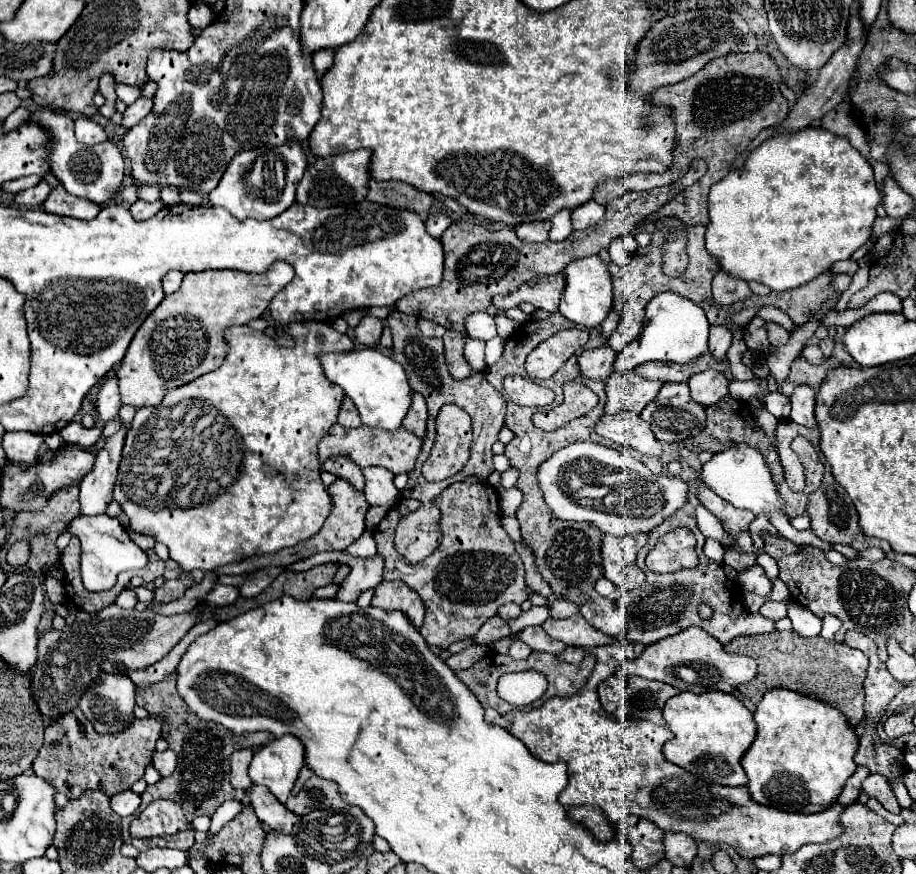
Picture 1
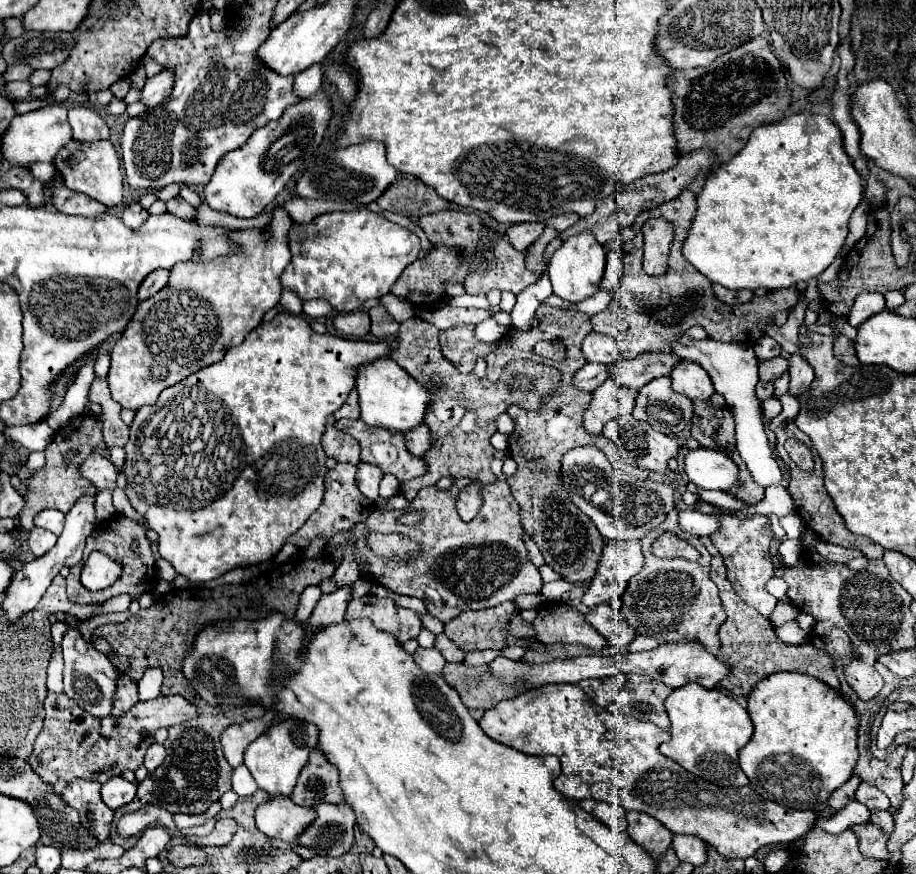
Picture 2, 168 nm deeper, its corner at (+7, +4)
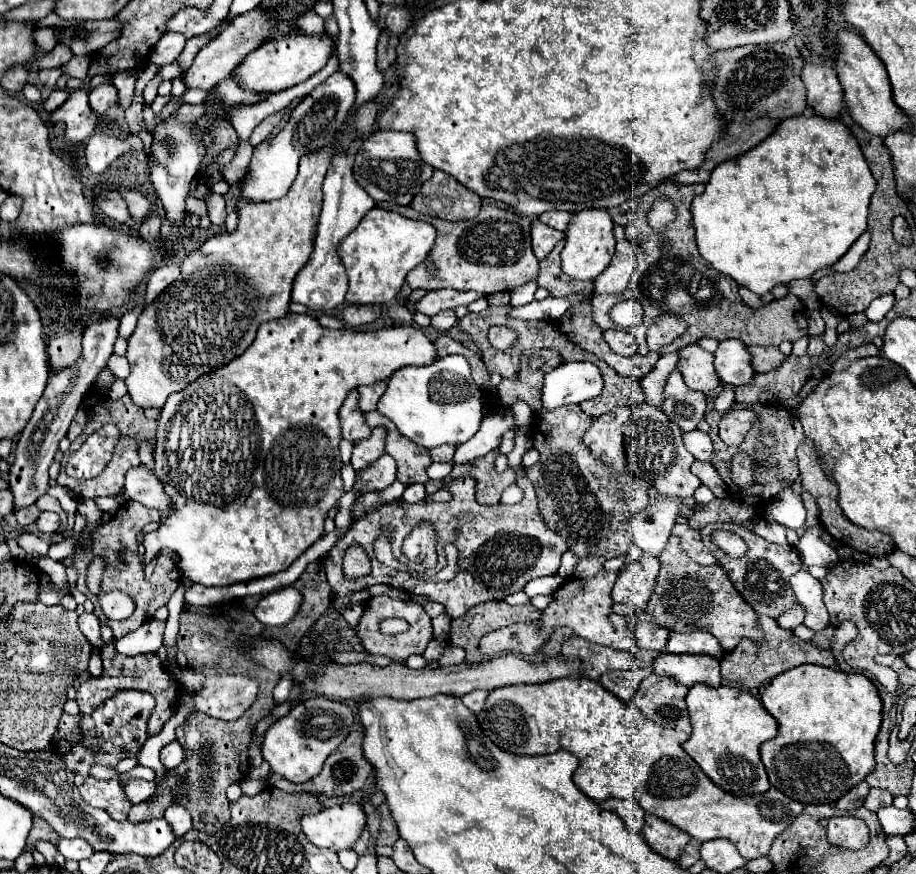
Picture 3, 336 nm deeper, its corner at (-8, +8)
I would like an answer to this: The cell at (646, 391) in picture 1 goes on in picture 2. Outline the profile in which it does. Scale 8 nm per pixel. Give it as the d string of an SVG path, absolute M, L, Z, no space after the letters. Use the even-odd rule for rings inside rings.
M612 377L606 379L596 391L590 407L584 413L584 429L590 435L600 435L602 427L618 415L632 413L636 391L620 387Z

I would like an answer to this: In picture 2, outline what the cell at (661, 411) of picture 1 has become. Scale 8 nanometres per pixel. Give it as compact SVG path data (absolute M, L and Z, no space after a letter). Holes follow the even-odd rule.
M660 377L652 383L646 383L636 395L632 415L666 435L678 435L690 423L694 409L692 401L672 391L670 385L670 377Z

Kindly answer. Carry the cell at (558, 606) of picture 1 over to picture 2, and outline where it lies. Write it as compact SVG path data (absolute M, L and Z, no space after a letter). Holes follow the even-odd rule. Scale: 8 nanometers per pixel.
M606 541L598 571L592 579L590 589L582 597L586 607L596 607L602 603L620 603L620 595L628 587L628 579L636 575L644 565L644 555L640 551L640 541Z

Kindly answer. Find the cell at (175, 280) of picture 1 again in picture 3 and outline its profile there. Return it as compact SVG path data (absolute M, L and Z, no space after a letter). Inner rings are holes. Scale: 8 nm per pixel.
M175 263L155 269L147 281L147 303L151 303L167 285L171 285L179 277L179 273L181 273L179 265L175 265Z

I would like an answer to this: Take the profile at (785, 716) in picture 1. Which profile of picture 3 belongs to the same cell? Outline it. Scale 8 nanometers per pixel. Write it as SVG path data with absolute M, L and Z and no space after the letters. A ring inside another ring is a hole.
M799 665L777 675L765 687L761 703L779 725L777 737L761 745L761 761L771 785L787 797L803 805L833 803L875 769L873 741L883 703L865 675Z

